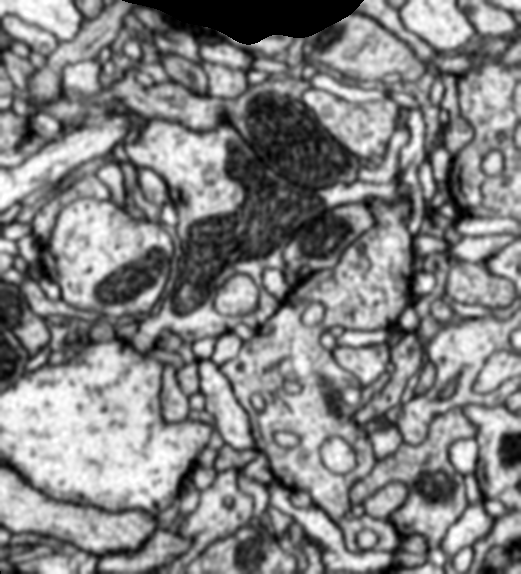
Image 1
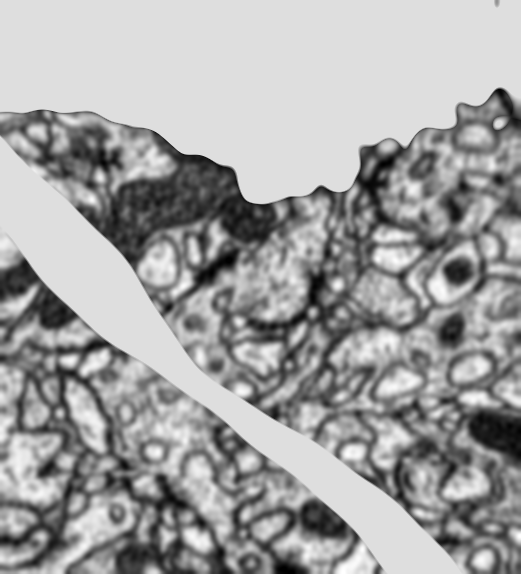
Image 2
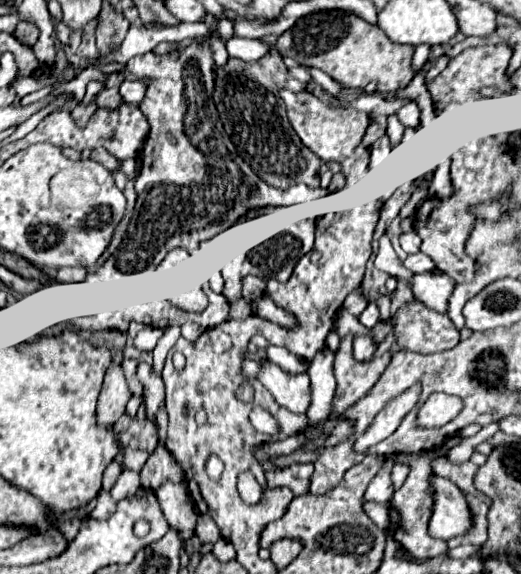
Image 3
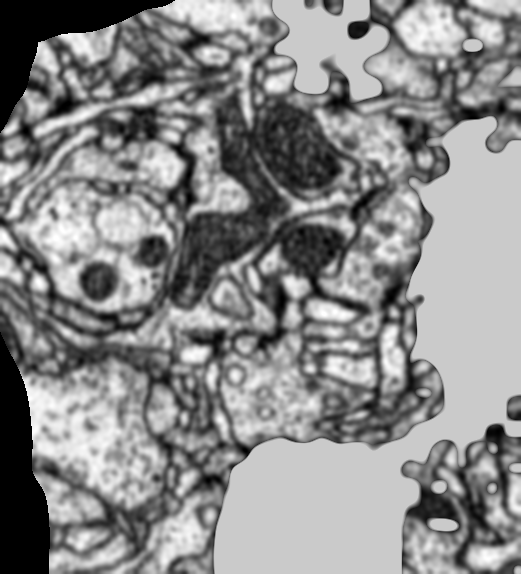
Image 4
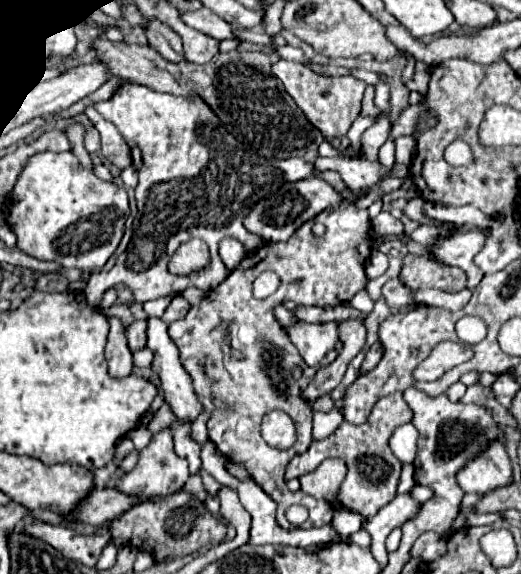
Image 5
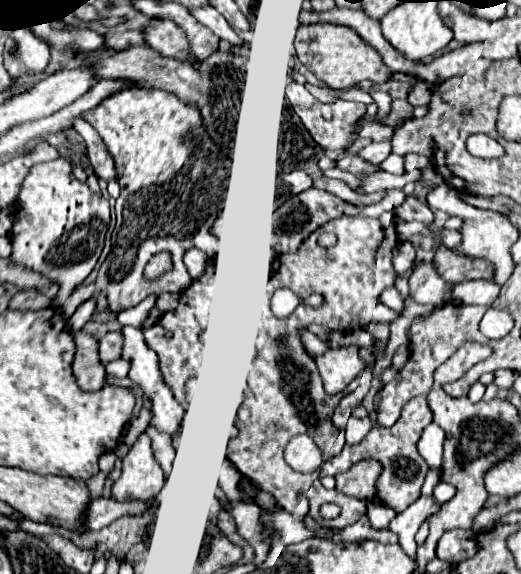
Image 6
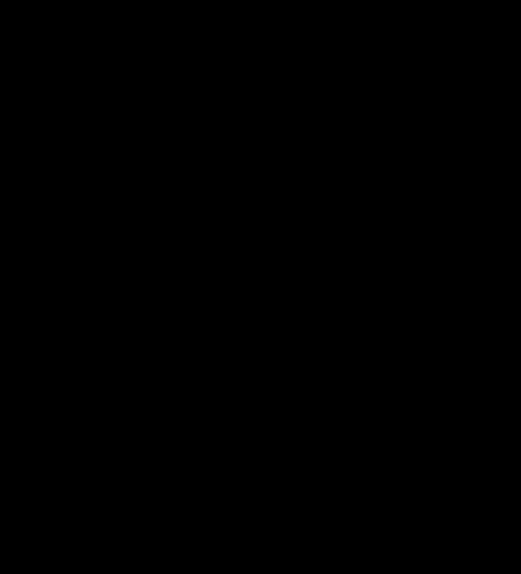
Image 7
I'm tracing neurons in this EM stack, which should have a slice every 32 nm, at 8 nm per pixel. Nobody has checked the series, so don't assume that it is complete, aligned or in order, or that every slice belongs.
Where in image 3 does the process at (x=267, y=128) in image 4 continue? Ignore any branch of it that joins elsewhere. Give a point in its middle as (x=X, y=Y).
(x=255, y=119)

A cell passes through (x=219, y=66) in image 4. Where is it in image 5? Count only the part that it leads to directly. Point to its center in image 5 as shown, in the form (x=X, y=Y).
(x=205, y=21)

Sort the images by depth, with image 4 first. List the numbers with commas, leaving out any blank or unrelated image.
4, 3, 2, 1, 5, 6

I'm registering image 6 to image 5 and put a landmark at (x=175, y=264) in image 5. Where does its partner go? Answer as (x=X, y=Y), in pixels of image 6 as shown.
(x=147, y=274)

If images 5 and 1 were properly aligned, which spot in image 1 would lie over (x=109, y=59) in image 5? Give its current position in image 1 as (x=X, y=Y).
(x=137, y=103)

